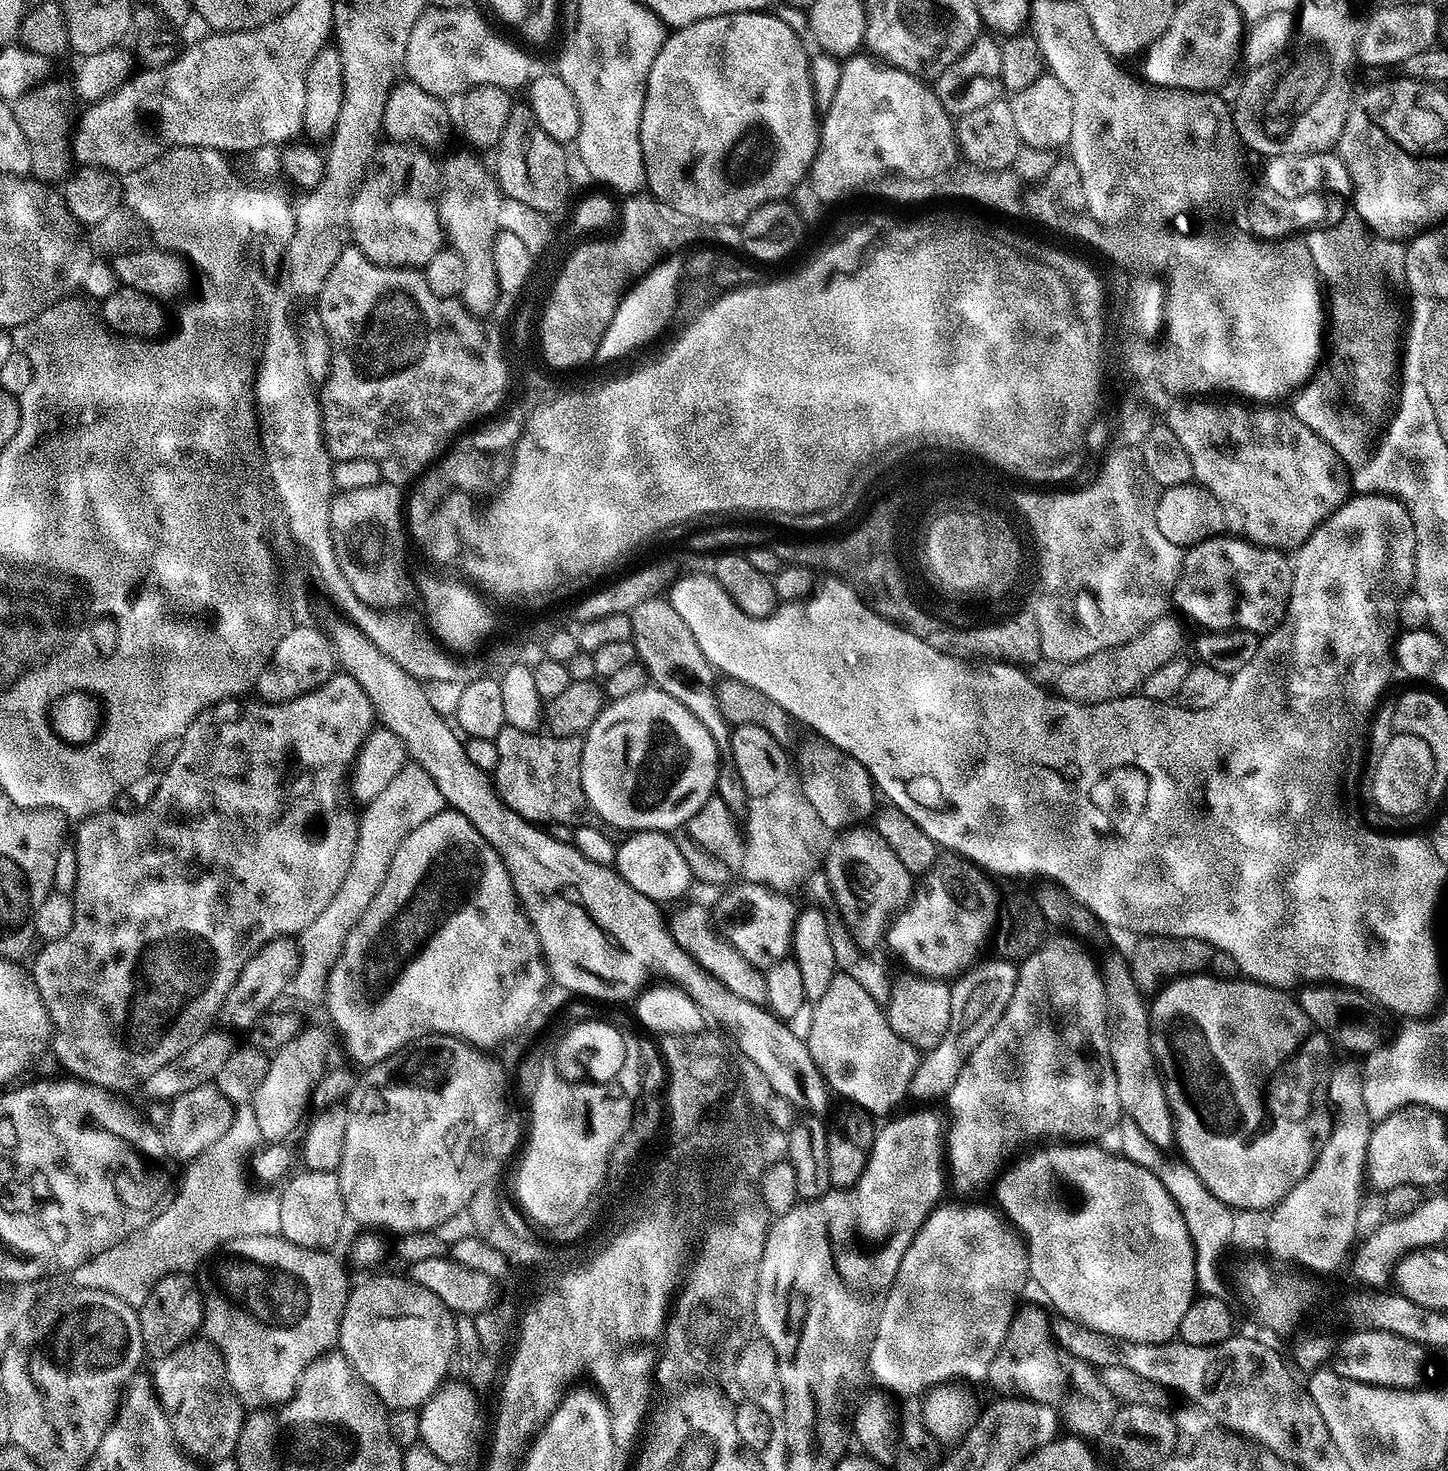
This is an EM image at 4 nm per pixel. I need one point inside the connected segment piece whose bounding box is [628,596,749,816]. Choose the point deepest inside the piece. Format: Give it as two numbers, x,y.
674,662

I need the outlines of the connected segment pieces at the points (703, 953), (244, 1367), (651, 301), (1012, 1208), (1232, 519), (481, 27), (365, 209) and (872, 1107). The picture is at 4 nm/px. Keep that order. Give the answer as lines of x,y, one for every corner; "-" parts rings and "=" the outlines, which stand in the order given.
687,903
685,907
668,920
668,928
672,931
674,942
678,942
678,946
682,946
682,950
686,950
686,954
690,954
694,962
698,962
698,966
702,966
710,975
718,978
718,982
722,982
726,990
738,994
738,998
746,1002
767,1005
764,972
746,962
746,958
742,958
742,954
738,954
732,944
714,929
705,905
=
279,1234
243,1236
225,1244
199,1273
198,1287
204,1305
203,1335
224,1359
228,1385
245,1409
271,1408
289,1400
306,1366
337,1347
350,1283
343,1266
332,1255
328,1250
303,1248
=
671,253
662,259
647,273
640,277
623,296
616,308
606,334
596,351
596,360
620,360
631,352
648,344
672,320
672,311
676,308
676,291
681,291
686,260
681,253
=
1062,1142
1053,1146
1040,1146
1032,1151
1036,1150
1037,1152
1032,1152
1029,1156
1022,1157
1021,1160
1013,1166
1013,1168
1011,1168
1011,1166
1007,1167
994,1186
994,1189
996,1188
997,1200
995,1203
998,1205
999,1211
1003,1213
1003,1215
1007,1217
1013,1225
1015,1225
1021,1237
1026,1238
1026,1243
1028,1245
1028,1275
1031,1283
1033,1285
1037,1284
1037,1286
1040,1287
1041,1294
1044,1295
1058,1311
1060,1311
1059,1315
1063,1317
1063,1319
1078,1322
1082,1326
1086,1326
1098,1334
1110,1334
1114,1338
1125,1340
1126,1342
1148,1342
1150,1344
1164,1344
1167,1340
1173,1339
1173,1337
1179,1333
1180,1327
1182,1326
1182,1317
1185,1316
1186,1310
1190,1310
1190,1302
1196,1299
1198,1289
1196,1285
1195,1272
1195,1248
1192,1245
1190,1234
1187,1232
1186,1222
1183,1221
1179,1208
1176,1206
1173,1198
1168,1194
1166,1188
1161,1184
1157,1177
1155,1177
1155,1175
1150,1173
1148,1170
1143,1169
1142,1166
1136,1165
1125,1156
1121,1156
1114,1152
1107,1152
1105,1148
1099,1147
1092,1142
=
1176,398
1171,402
1168,413
1163,413
1163,423
1167,424
1170,430
1174,430
1174,435
1178,438
1178,442
1182,442
1183,449
1186,450
1187,457
1190,458
1190,466
1192,467
1192,480
1200,484
1207,492
1212,494
1218,500
1218,506
1221,507
1222,518
1224,519
1224,527
1231,535
1241,539
1248,540
1251,544
1265,550
1275,550
1285,554
1291,553
1300,547
1302,542
1306,542
1306,538
1310,538
1310,534
1314,534
1314,530
1322,523
1328,520
1330,514
1334,514
1334,510
1338,510
1350,498
1350,472
1349,469
1338,458
1338,454
1329,444
1318,434
1314,434
1314,430
1310,430
1310,426
1306,426
1306,422
1302,422
1290,410
1284,412
1280,406
1245,406
1240,402
1232,402
1236,404
1211,404
1208,398
=
471,6
463,8
434,8
425,7
423,14
414,22
414,30
410,30
410,42
406,42
403,75
411,83
422,86
430,94
441,98
448,96
459,97
465,89
479,84
496,84
500,88
509,90
523,89
534,75
532,60
523,52
525,49
519,43
511,44
503,40
490,25
484,21
480,12
475,12
=
384,142
377,147
376,155
373,156
368,172
364,175
362,186
354,198
354,206
350,206
350,230
352,231
350,237
351,243
370,262
381,264
387,268
415,268
420,270
423,269
424,265
430,262
430,258
434,258
434,254
438,254
440,252
442,245
445,243
444,230
440,226
440,205
438,203
438,197
442,187
442,172
438,167
438,164
436,168
435,162
428,156
431,155
419,146
=
837,971
834,978
830,978
830,984
812,1005
812,1017
808,1020
808,1036
806,1043
810,1050
810,1058
814,1058
816,1068
824,1078
824,1083
833,1093
836,1092
845,1101
862,1106
867,1112
879,1114
879,1112
891,1113
900,1099
907,1095
910,1078
918,1062
921,1053
909,1043
898,1038
894,1030
890,1030
885,1009
870,998
866,991
858,986
857,982
848,978
846,974

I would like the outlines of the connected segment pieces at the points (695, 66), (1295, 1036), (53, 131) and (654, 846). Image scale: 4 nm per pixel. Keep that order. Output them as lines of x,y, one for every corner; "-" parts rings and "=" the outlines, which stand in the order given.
767,11
763,12
735,12
734,14
722,14
714,18
702,18
698,22
694,22
685,28
675,29
665,39
662,50
658,50
658,58
654,58
654,66
650,66
650,78
646,82
646,98
642,106
642,122
640,123
640,141
642,142
642,158
644,159
644,178
651,189
656,188
654,195
662,202
666,202
670,206
674,206
676,210
682,210
682,214
686,214
695,220
701,220
703,224
731,224
739,226
743,224
746,218
750,218
750,214
754,214
754,210
758,210
758,206
769,204
771,200
784,200
788,195
799,186
805,183
806,177
809,175
812,163
816,157
816,151
820,145
820,124
818,123
818,113
816,103
812,98
812,87
810,86
810,70
808,69
809,49
804,49
802,41
796,37
796,32
784,20
779,20
776,16
768,16
=
1185,974
1177,979
1169,980
1150,1000
1148,1025
1152,1058
1156,1067
1160,1069
1160,1081
1164,1083
1174,1144
1177,1149
1180,1147
1179,1159
1184,1164
1188,1163
1187,1171
1197,1176
1210,1194
1233,1210
1241,1208
1244,1212
1262,1211
1263,1213
1265,1210
1275,1208
1278,1202
1282,1202
1282,1198
1286,1198
1286,1194
1290,1194
1290,1190
1294,1190
1294,1186
1298,1186
1298,1182
1302,1182
1302,1178
1306,1178
1310,1166
1314,1166
1318,1158
1320,1147
1332,1132
1334,1116
1328,1103
1330,1041
1322,1030
1314,1026
1314,1022
1310,1022
1310,1018
1306,1018
1299,1003
1288,996
1291,995
1283,988
1271,988
1247,978
1220,980
1209,974
=
51,80
37,84
35,88
29,88
26,94
11,101
11,105
14,118
22,130
22,135
26,137
26,146
30,146
31,175
45,182
60,182
69,175
74,164
72,158
74,120
73,117
68,117
68,108
64,105
68,99
73,99
74,92
69,85
67,88
66,85
=
633,832
625,835
625,840
619,841
616,849
616,863
614,865
618,875
625,880
638,894
646,894
646,898
657,902
664,900
676,900
687,897
688,888
691,886
693,879
676,846
676,841
667,832

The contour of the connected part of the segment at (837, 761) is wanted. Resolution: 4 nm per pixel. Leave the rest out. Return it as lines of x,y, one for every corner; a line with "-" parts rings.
812,738
809,744
802,745
800,753
794,756
794,768
795,771
796,768
800,771
800,788
807,801
814,806
825,829
838,830
849,821
860,822
863,821
860,820
863,816
869,817
873,813
878,792
873,785
872,775
866,770
866,766
862,766
862,762
850,758
850,754
838,750
829,740

